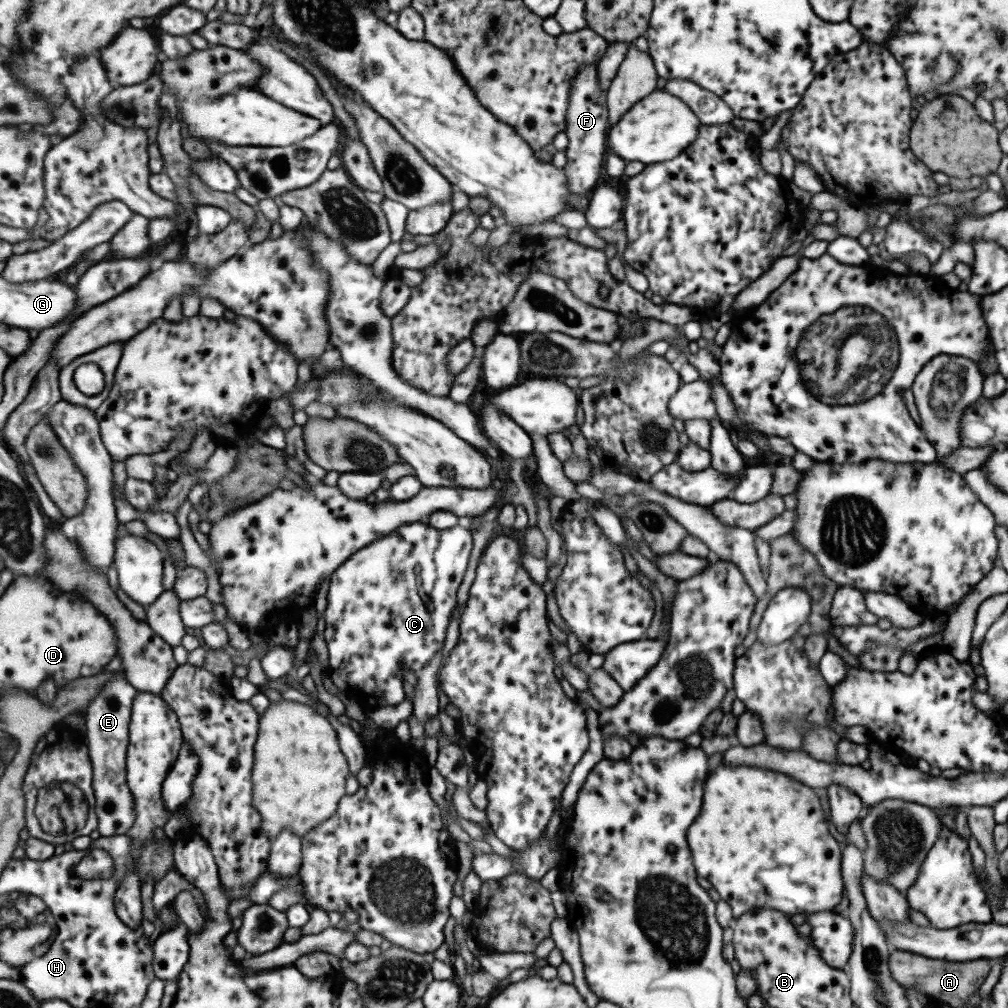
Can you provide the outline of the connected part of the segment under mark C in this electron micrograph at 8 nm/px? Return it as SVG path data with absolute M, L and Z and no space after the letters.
M417 520L362 548L334 572L326 592L323 636L329 652L328 676L341 693L362 708L373 711L379 706L405 702L408 698L403 690L405 674L409 670L417 674L443 646L456 590L468 567L469 550L471 533L468 529L459 525L436 529Z

